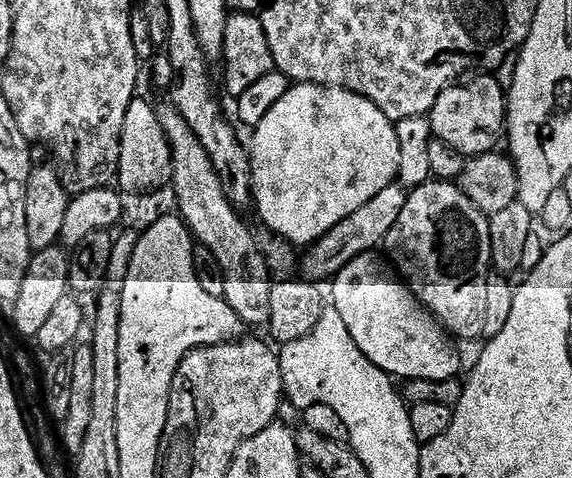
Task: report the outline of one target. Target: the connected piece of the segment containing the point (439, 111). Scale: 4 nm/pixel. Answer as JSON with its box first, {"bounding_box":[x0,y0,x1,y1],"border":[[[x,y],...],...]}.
{"bounding_box":[427,74,507,158],"border":[[[481,74],[470,84],[457,82],[444,88],[427,117],[434,137],[447,142],[447,146],[455,146],[466,158],[494,151],[507,132],[507,92],[493,76],[496,75]]]}

